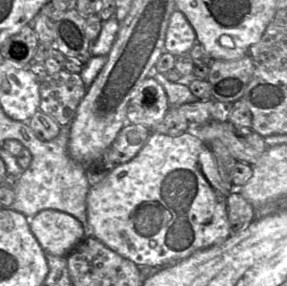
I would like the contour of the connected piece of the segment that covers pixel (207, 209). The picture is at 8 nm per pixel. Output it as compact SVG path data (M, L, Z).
M188 131L176 136L151 132L133 159L116 165L104 180L90 187L86 198L87 221L92 236L109 249L138 266L162 267L218 244L233 233L227 211L229 193L221 185L211 149L199 137Z

